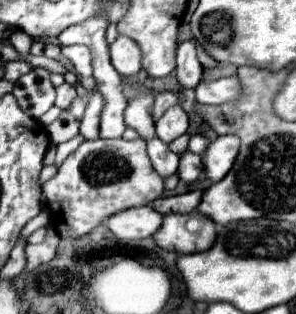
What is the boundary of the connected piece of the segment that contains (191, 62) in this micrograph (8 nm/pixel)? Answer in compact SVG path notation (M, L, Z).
M183 41L177 47L177 79L183 89L197 87L201 81L203 67L197 59L197 49L193 41Z

